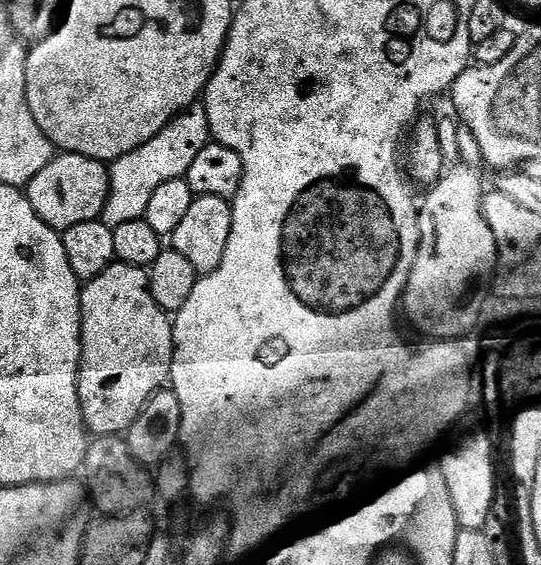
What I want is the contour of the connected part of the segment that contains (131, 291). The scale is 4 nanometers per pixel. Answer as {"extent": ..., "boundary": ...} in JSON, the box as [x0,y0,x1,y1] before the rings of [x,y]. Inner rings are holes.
{"extent":[78,263,173,437],"boundary":[[[114,263],[110,267],[106,267],[106,271],[102,271],[102,275],[98,275],[98,279],[87,282],[80,294],[80,342],[82,343],[82,355],[80,356],[80,374],[78,375],[78,399],[82,403],[84,425],[87,427],[89,434],[96,437],[118,437],[127,434],[129,427],[138,419],[142,407],[146,407],[148,400],[158,390],[165,388],[169,384],[172,376],[173,322],[170,320],[169,314],[165,313],[162,307],[158,307],[158,303],[150,291],[148,274],[148,269],[139,269],[138,267]]]}

